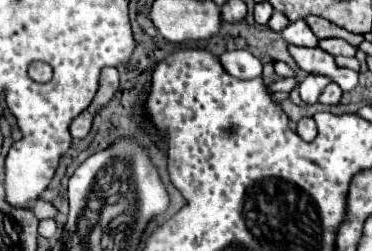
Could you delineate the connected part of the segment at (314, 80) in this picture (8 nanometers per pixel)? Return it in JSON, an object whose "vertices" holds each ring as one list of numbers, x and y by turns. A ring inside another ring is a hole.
{"vertices":[[308,75,302,85,300,85,300,97,304,103,316,103,320,93,324,91,324,87,330,83,328,77,320,77,320,75]]}

